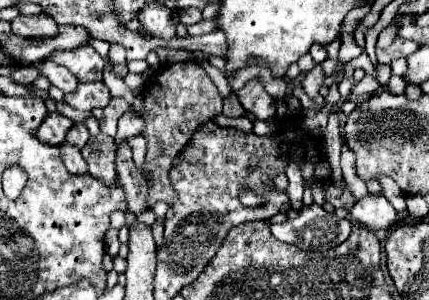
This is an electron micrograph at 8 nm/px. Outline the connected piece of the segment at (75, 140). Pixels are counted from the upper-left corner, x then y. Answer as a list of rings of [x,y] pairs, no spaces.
[[[81,122],[75,124],[75,126],[69,130],[69,134],[67,134],[67,142],[69,142],[71,146],[77,146],[77,148],[83,148],[87,140],[89,140],[89,132],[87,132],[87,128],[85,128]]]

